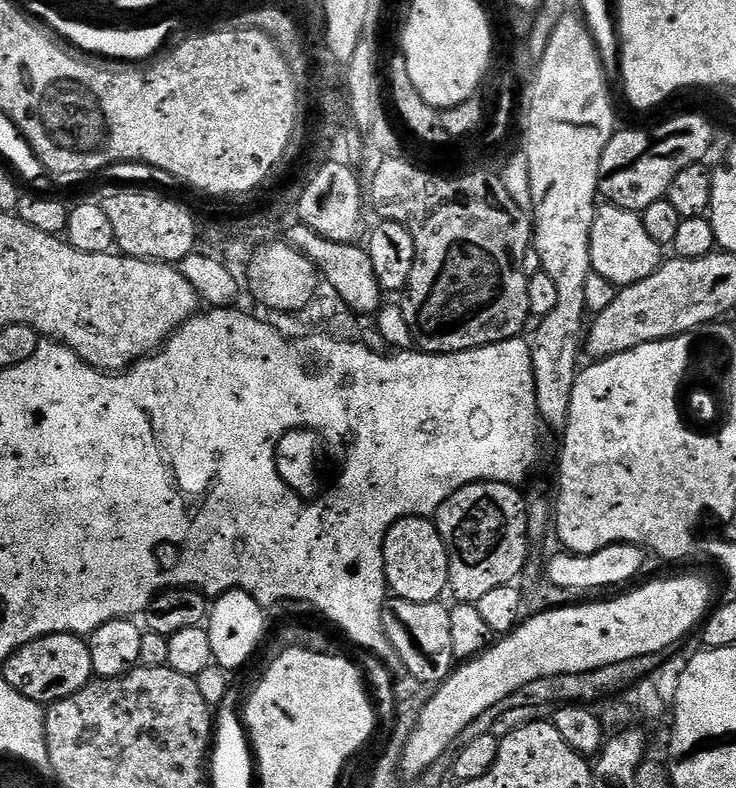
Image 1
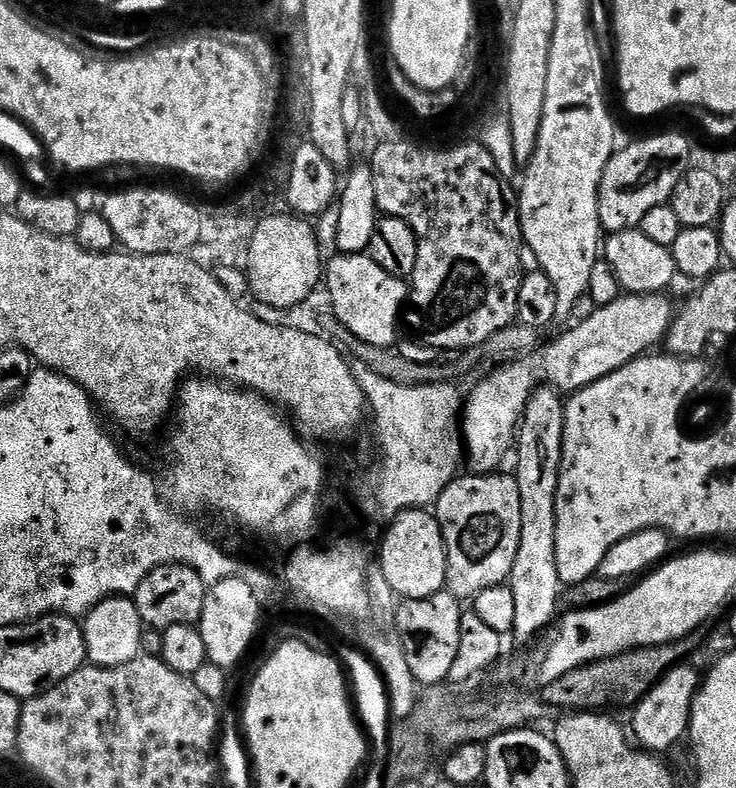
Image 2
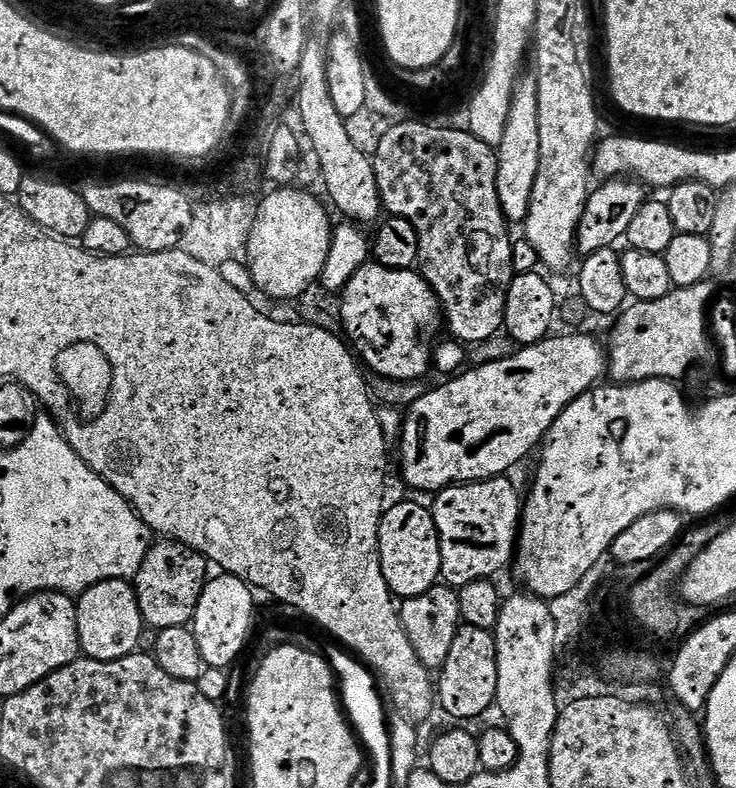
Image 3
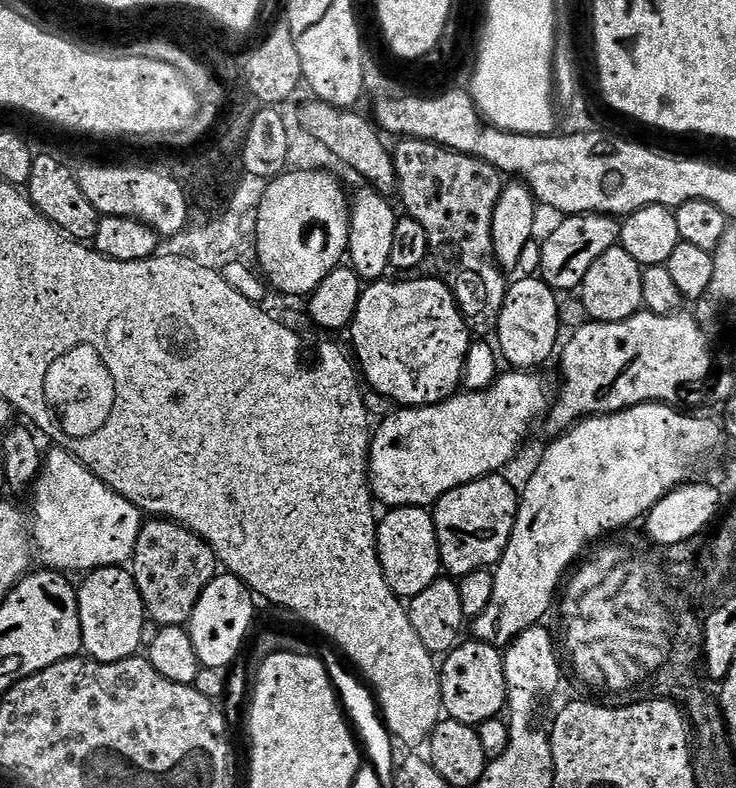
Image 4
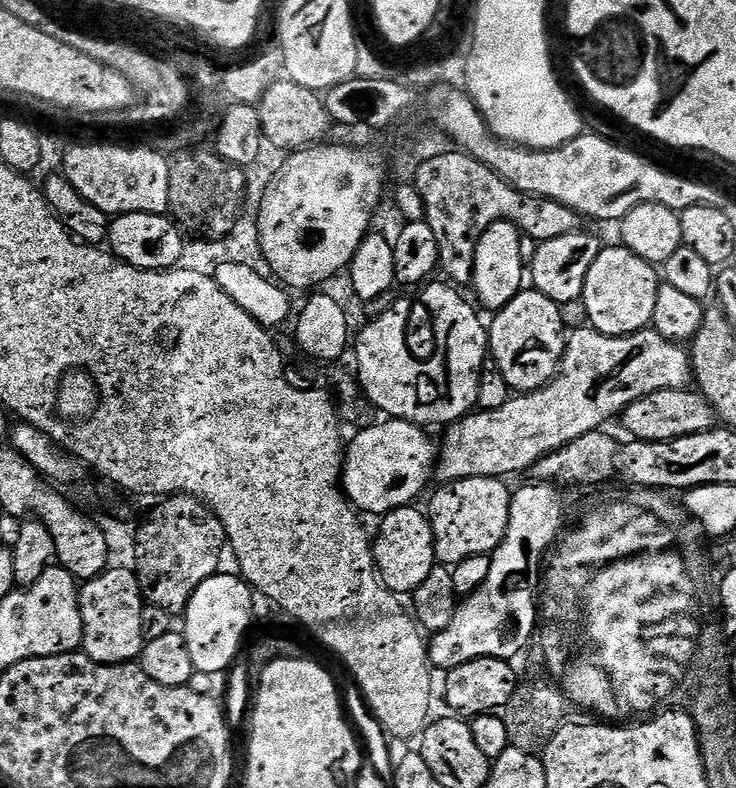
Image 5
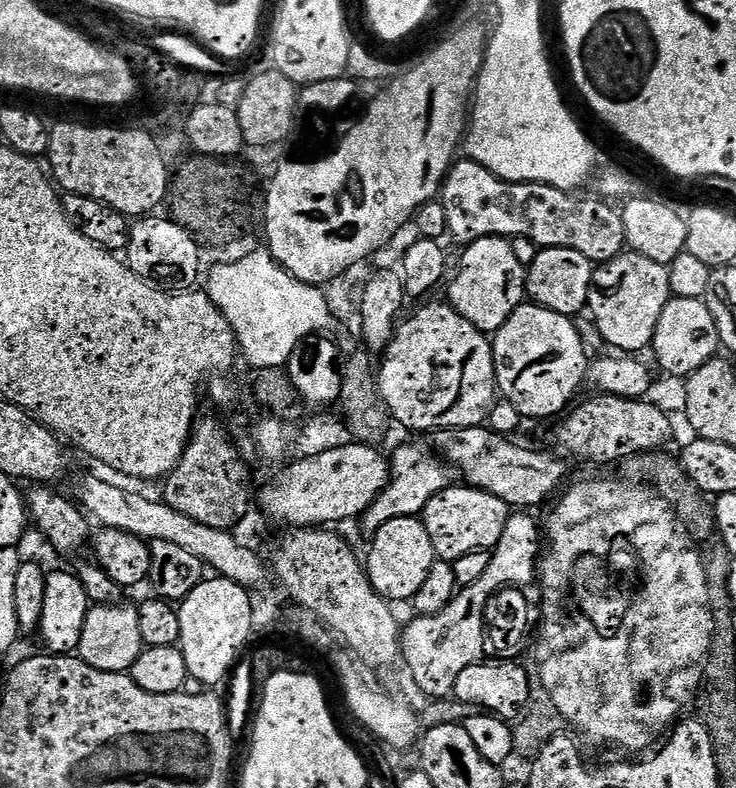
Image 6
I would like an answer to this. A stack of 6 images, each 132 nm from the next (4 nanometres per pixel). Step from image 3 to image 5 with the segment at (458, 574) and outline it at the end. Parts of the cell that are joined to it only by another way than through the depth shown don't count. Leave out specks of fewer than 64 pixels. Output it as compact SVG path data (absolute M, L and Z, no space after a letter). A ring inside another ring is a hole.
M483 476L439 485L440 489L426 507L426 515L432 522L434 550L441 565L455 566L466 558L486 556L496 551L510 522L512 492L504 484L507 483L503 479Z

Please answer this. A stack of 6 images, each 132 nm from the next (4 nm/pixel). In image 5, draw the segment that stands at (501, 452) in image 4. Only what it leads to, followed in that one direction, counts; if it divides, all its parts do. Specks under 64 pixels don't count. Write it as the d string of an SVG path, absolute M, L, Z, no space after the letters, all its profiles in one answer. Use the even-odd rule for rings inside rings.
M385 419L377 422L372 428L359 430L356 437L350 440L344 452L344 475L342 487L345 496L353 508L361 513L373 512L376 518L382 518L395 508L407 508L417 503L416 499L424 492L428 483L433 483L436 462L438 459L438 444L427 436L425 429L419 424L411 424L409 420Z

